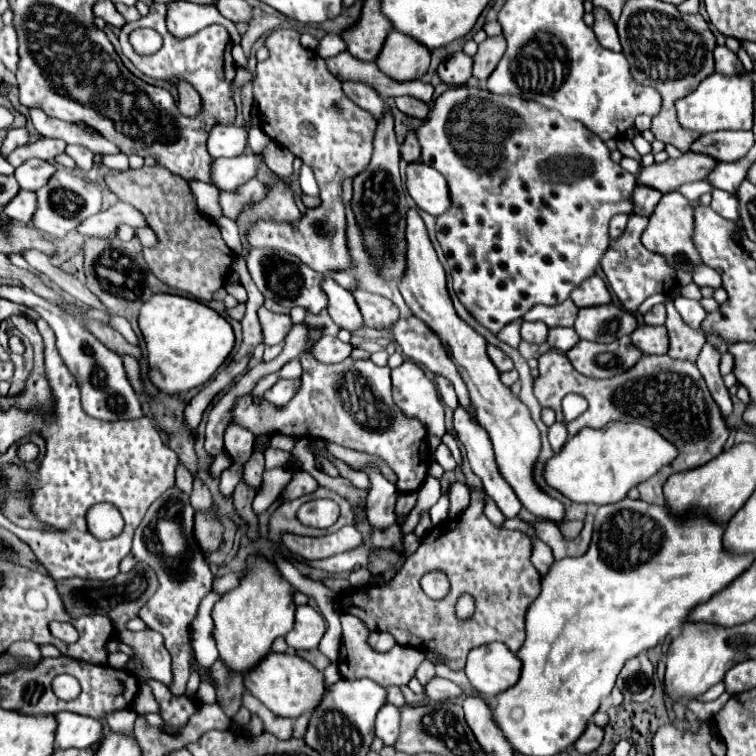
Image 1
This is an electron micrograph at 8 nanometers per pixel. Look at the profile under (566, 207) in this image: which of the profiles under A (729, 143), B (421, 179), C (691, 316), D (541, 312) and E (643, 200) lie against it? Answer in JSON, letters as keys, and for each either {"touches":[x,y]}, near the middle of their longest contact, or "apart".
{"A":"apart","B":{"touches":[445,180]},"C":"apart","D":{"touches":[544,305]},"E":{"touches":[631,200]}}

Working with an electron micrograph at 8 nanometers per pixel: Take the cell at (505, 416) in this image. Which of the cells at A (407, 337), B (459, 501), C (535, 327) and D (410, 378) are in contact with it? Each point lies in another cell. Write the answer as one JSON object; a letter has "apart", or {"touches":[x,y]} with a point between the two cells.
{"A":{"touches":[451,362]},"B":"apart","C":"apart","D":"apart"}

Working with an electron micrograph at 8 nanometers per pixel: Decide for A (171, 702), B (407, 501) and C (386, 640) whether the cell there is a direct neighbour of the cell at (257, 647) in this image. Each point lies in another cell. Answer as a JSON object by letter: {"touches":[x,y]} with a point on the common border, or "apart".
{"A":"apart","B":"apart","C":"apart"}

